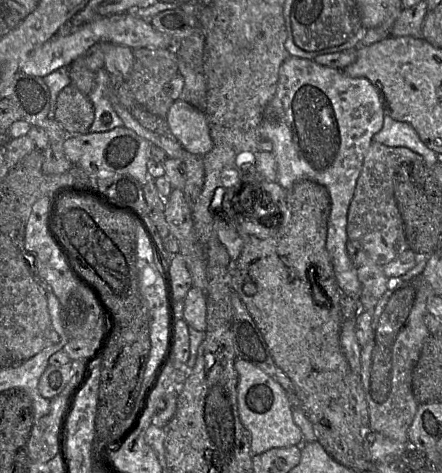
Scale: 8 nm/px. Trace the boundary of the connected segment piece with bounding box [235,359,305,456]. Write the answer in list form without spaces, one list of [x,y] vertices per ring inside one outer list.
[[[236,359],[235,369],[239,376],[237,386],[239,416],[242,424],[250,433],[253,456],[273,448],[301,446],[305,443],[300,428],[294,422],[288,392],[282,385],[247,361]]]

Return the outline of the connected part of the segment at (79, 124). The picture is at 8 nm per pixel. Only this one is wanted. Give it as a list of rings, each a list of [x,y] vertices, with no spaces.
[[[70,84],[57,96],[53,118],[70,135],[85,135],[94,122],[94,106],[88,95]]]

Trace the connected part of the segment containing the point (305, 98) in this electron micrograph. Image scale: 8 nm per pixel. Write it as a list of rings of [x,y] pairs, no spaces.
[[[288,56],[286,60],[281,64],[278,71],[278,83],[276,92],[270,102],[266,105],[263,113],[261,115],[259,127],[258,127],[258,135],[261,139],[267,139],[272,143],[272,154],[277,163],[277,183],[288,190],[291,188],[296,182],[300,180],[311,180],[318,184],[323,185],[329,192],[331,209],[328,217],[328,225],[327,225],[327,239],[326,239],[326,248],[329,253],[335,276],[337,282],[341,288],[343,295],[351,296],[355,299],[358,299],[361,295],[362,286],[358,279],[357,269],[354,266],[353,262],[347,251],[347,217],[348,210],[350,206],[350,202],[353,198],[354,191],[356,188],[356,183],[358,177],[361,173],[363,160],[367,150],[372,142],[373,136],[380,131],[383,125],[383,119],[385,116],[385,105],[381,94],[379,91],[365,78],[353,78],[347,76],[341,69],[334,69],[329,67],[324,67],[319,64],[316,64],[313,60],[301,59],[297,57]]]

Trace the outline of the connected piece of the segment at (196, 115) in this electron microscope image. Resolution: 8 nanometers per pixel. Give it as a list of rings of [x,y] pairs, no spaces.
[[[177,100],[168,111],[170,135],[189,153],[204,157],[213,149],[207,117],[192,105]]]

